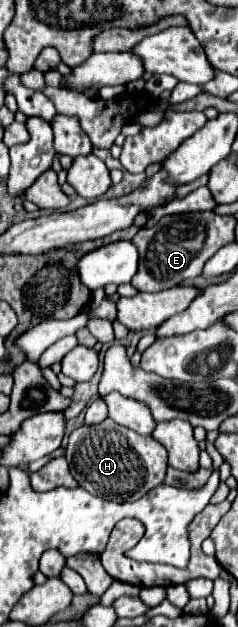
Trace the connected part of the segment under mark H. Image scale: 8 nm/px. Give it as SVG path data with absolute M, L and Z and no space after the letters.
M112 419L98 425L82 425L68 437L66 459L72 477L82 489L108 501L136 501L148 491L164 483L168 469L166 449L152 437L134 433L132 429L116 425Z

